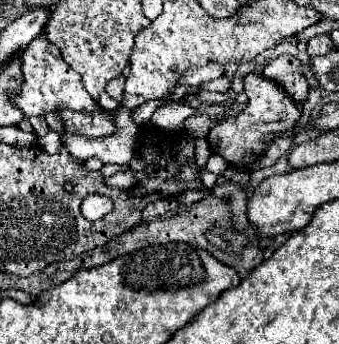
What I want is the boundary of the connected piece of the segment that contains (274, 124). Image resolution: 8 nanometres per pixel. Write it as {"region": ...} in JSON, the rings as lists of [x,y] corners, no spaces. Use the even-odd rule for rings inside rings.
{"region":[[[248,74],[244,78],[244,92],[248,96],[246,108],[238,116],[230,116],[214,126],[208,134],[208,144],[214,154],[220,154],[228,164],[248,168],[252,166],[264,152],[262,152],[262,136],[270,136],[270,132],[290,130],[298,124],[302,116],[302,108],[294,108],[294,100],[282,96],[274,84],[262,80],[260,74]]]}

